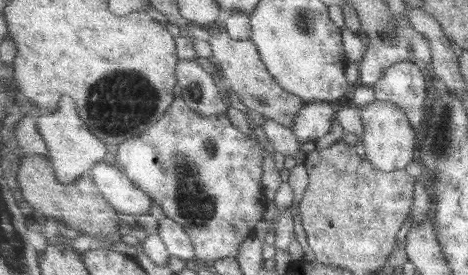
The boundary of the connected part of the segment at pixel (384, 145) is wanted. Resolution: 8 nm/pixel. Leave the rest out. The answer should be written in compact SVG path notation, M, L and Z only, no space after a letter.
M376 100L361 108L365 132L361 136L366 146L365 155L374 167L382 171L404 170L414 161L416 153L417 131L412 129L407 112L402 111L395 103Z

